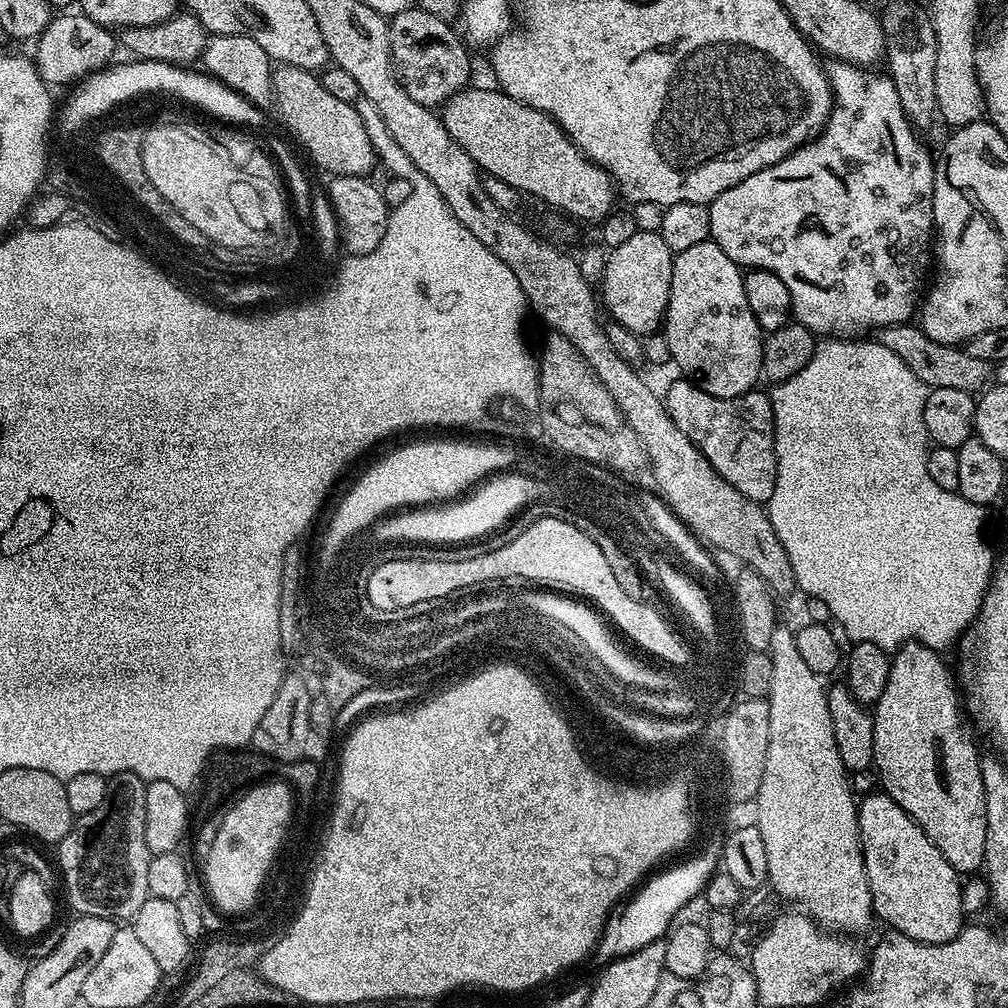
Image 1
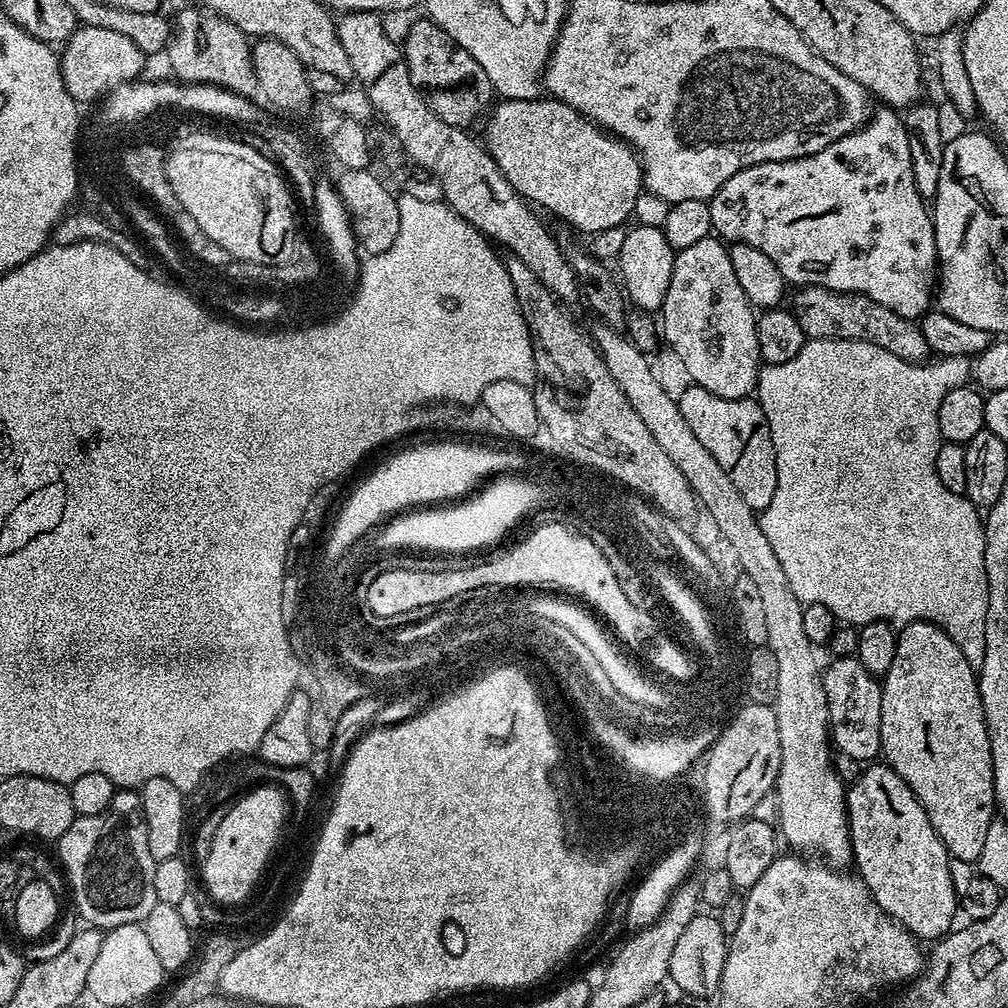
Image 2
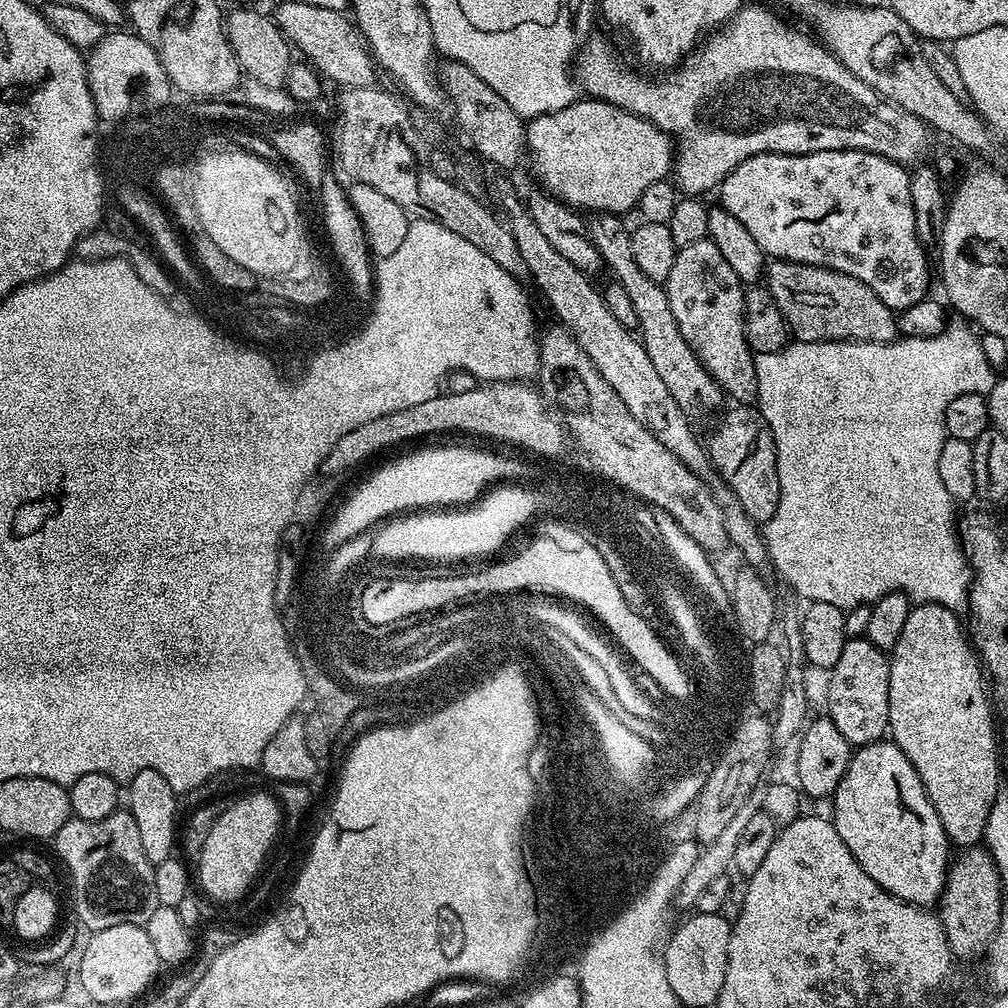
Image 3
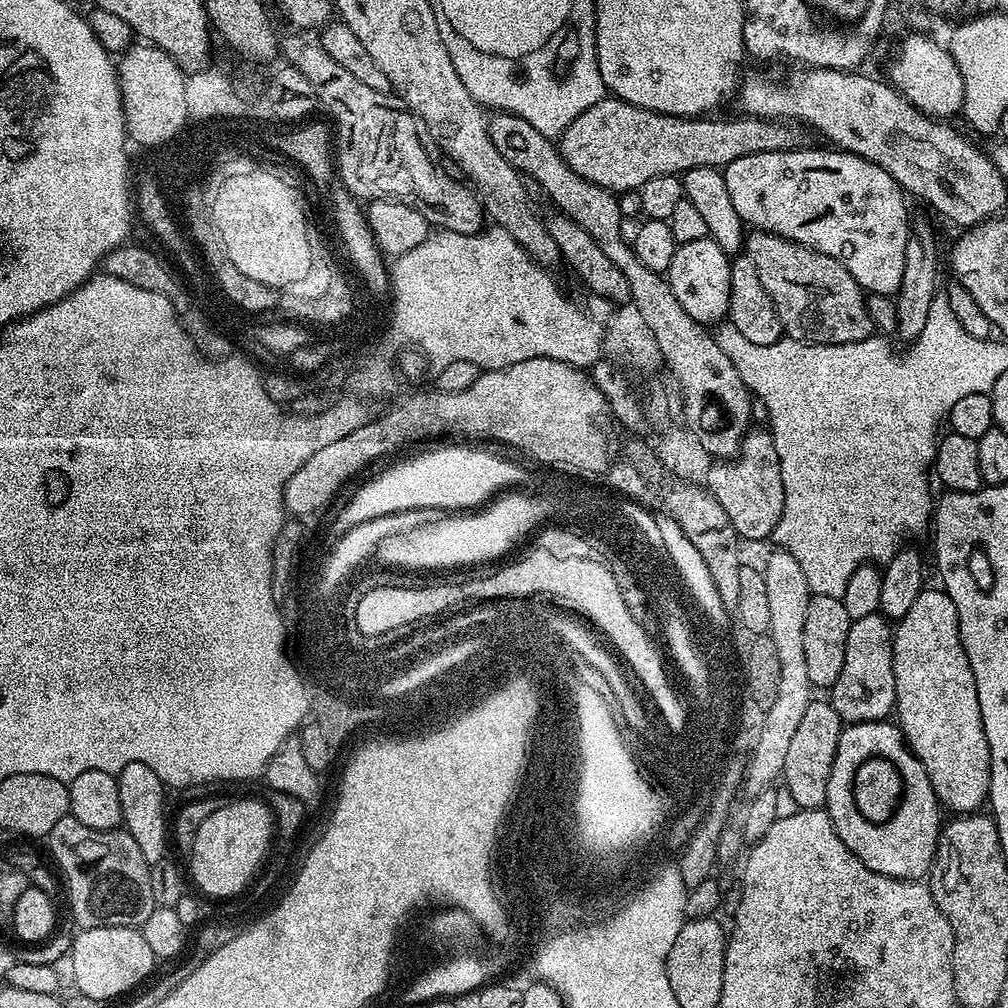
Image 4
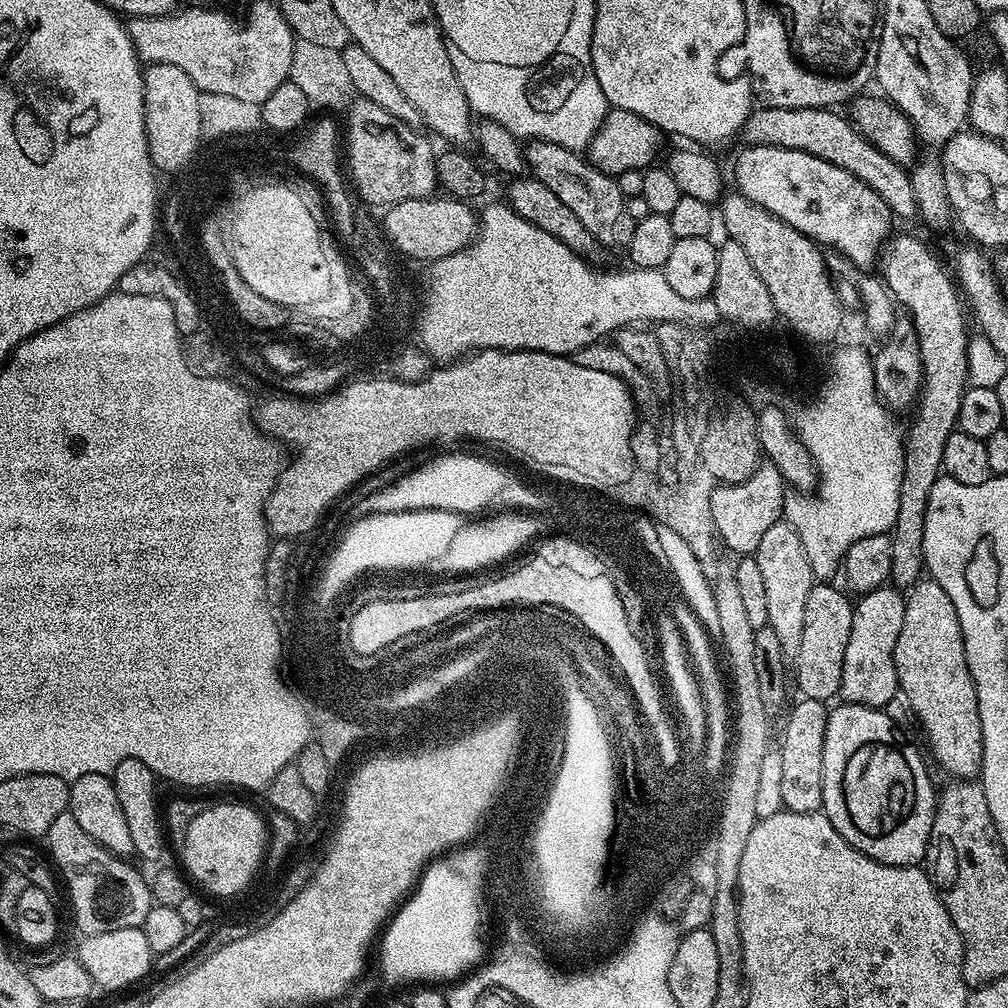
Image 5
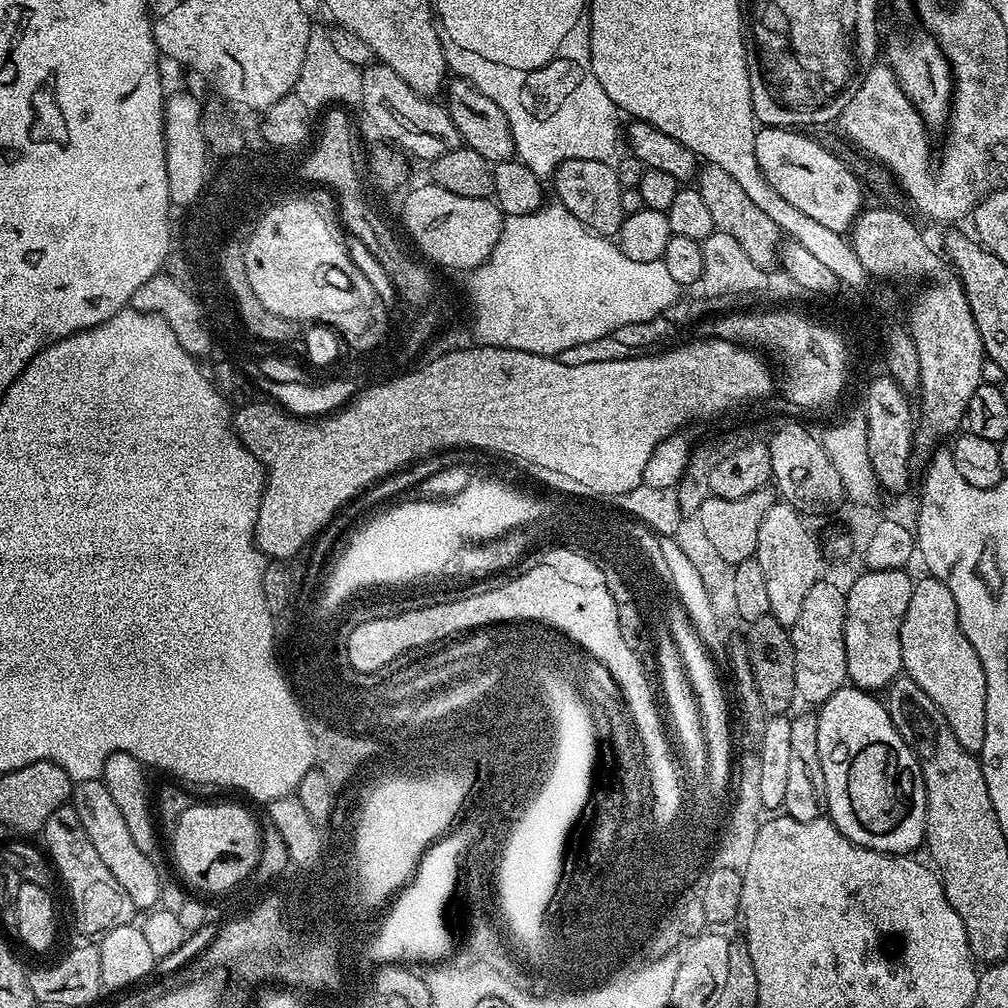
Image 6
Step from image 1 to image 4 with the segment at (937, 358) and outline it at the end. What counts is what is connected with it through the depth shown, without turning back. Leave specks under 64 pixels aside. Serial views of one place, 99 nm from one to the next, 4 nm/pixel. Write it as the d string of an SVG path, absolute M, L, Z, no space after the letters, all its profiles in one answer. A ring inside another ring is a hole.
M759 230L747 233L743 251L754 262L754 267L758 270L759 281L762 282L763 289L770 296L774 309L781 318L781 325L784 328L783 335L787 339L807 344L849 344L865 340L866 337L873 335L874 325L864 301L866 293L860 283L852 277L850 270L842 266L842 262L818 250L808 248L805 244L796 244L793 240L775 236L773 232Z

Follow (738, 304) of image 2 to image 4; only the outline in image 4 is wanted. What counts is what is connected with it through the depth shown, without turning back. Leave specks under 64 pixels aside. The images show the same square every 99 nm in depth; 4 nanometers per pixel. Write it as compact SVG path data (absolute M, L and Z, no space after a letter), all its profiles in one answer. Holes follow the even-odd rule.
M699 240L676 245L674 258L670 258L670 266L666 279L670 290L674 290L674 298L682 302L682 310L690 314L699 324L711 325L711 320L720 322L728 315L731 294L732 260L713 240Z

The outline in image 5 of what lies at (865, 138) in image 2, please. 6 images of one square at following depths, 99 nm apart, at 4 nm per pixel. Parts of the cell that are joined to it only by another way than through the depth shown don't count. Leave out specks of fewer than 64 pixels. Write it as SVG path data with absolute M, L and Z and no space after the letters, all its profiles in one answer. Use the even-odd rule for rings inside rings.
M774 146L741 147L741 152L736 156L736 184L735 187L750 202L762 206L770 214L777 216L782 222L794 226L794 230L803 236L809 236L821 246L829 244L833 253L839 254L848 261L849 265L860 267L860 270L877 263L880 249L884 247L893 231L894 217L892 211L854 174L842 170L842 166L834 166L830 162L822 162L822 158L814 158L814 154L802 154L802 150L782 150Z

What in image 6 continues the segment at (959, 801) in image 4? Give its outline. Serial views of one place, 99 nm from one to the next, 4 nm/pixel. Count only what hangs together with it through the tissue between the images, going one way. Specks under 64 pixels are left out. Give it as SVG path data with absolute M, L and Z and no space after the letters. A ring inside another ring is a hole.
M927 574L921 576L921 580L917 579L913 583L910 606L906 606L906 618L902 618L900 641L902 642L903 671L919 688L926 690L926 694L930 694L930 698L938 706L938 710L942 710L946 722L950 722L950 730L954 730L954 738L958 738L958 742L962 742L962 746L966 751L978 754L982 750L982 742L986 738L986 674L982 670L982 662L978 658L978 654L974 652L974 646L970 646L970 638L966 638L966 634L962 634L962 626L958 622L958 606L954 602L954 594L950 594L949 588L942 586L942 582L938 582L934 577Z

